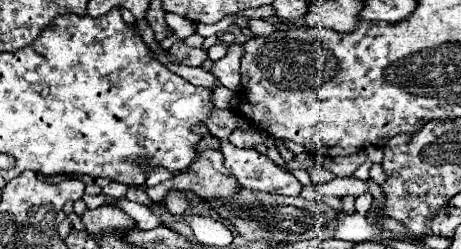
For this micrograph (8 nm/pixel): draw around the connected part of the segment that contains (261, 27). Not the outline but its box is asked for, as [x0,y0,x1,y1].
[248,20,276,36]

